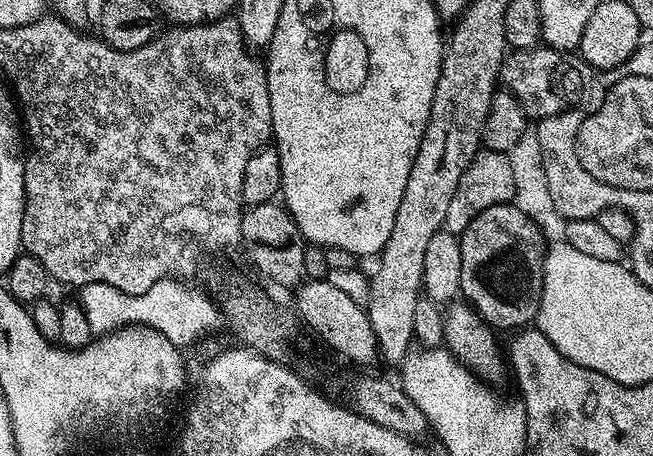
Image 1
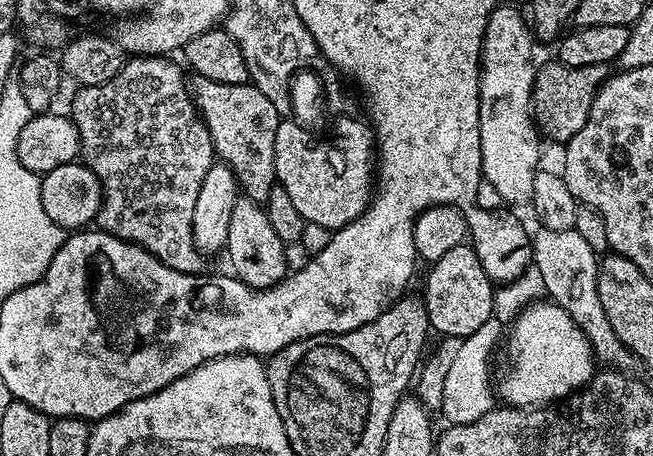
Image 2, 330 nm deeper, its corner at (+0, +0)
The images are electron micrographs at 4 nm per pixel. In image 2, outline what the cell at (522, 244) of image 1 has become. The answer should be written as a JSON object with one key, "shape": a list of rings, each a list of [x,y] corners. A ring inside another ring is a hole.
{"shape":[[[465,242],[454,246],[442,258],[431,265],[428,281],[424,284],[422,299],[428,311],[428,323],[433,333],[440,332],[441,337],[459,336],[461,338],[474,334],[478,326],[493,319],[492,298],[494,283],[482,268],[473,245]]]}

